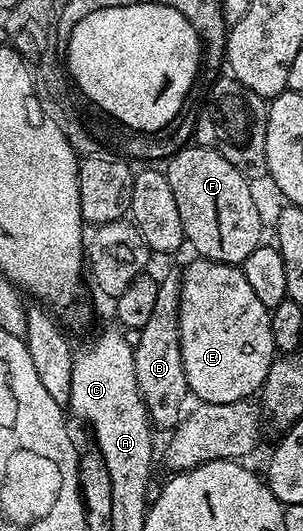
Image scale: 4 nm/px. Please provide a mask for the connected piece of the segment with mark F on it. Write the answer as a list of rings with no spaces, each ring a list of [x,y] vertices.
[[[189,143],[175,153],[173,157],[167,158],[166,172],[168,174],[168,182],[170,183],[170,191],[174,191],[174,200],[178,203],[178,216],[182,219],[182,231],[184,232],[184,240],[190,246],[197,258],[206,261],[217,261],[218,263],[226,263],[227,265],[234,265],[237,267],[243,266],[246,255],[250,255],[250,251],[254,251],[262,244],[262,237],[260,237],[260,209],[256,206],[256,197],[252,194],[249,178],[241,175],[238,167],[234,167],[234,163],[230,163],[226,159],[222,159],[222,155],[218,155],[218,151],[207,149],[195,143]]]

